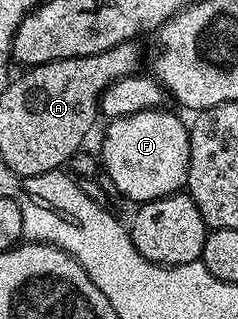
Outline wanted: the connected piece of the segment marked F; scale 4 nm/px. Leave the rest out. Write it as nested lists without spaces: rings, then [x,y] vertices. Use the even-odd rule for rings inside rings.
[[[159,108],[113,119],[107,126],[100,166],[112,178],[119,195],[141,204],[179,193],[185,187],[190,159],[190,132],[185,121]]]

